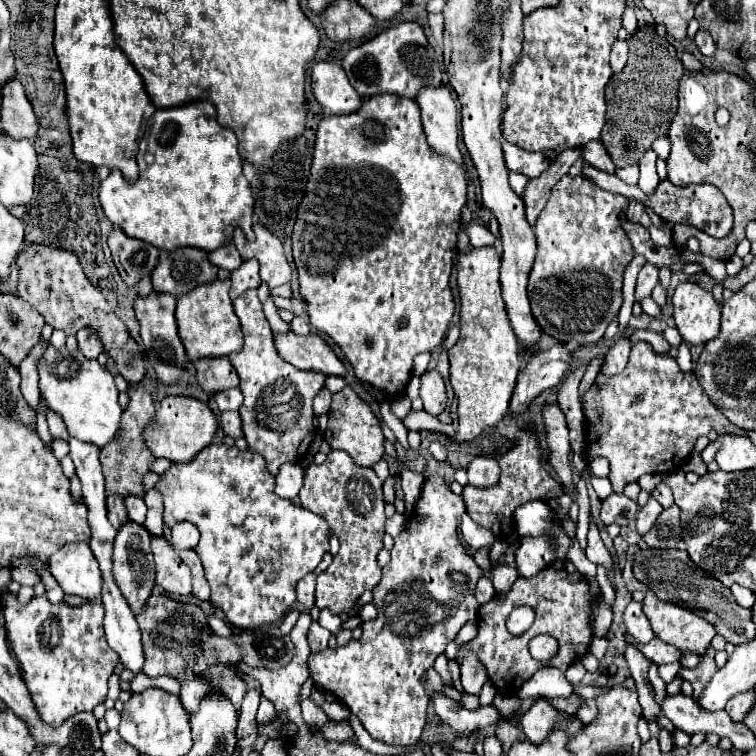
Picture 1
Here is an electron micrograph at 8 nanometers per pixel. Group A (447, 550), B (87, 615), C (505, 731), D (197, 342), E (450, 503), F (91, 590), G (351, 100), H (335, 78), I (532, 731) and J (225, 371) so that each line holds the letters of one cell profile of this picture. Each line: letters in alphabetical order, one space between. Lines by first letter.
A E
B
C
D
F
G H
I
J

